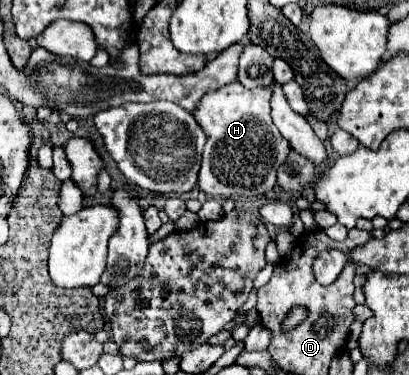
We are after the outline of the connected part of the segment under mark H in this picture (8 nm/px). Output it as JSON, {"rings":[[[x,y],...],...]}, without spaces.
{"rings":[[[237,81],[209,91],[193,111],[199,127],[207,135],[199,189],[213,197],[255,197],[265,195],[275,185],[277,167],[291,151],[269,115],[269,87],[245,89]]]}

